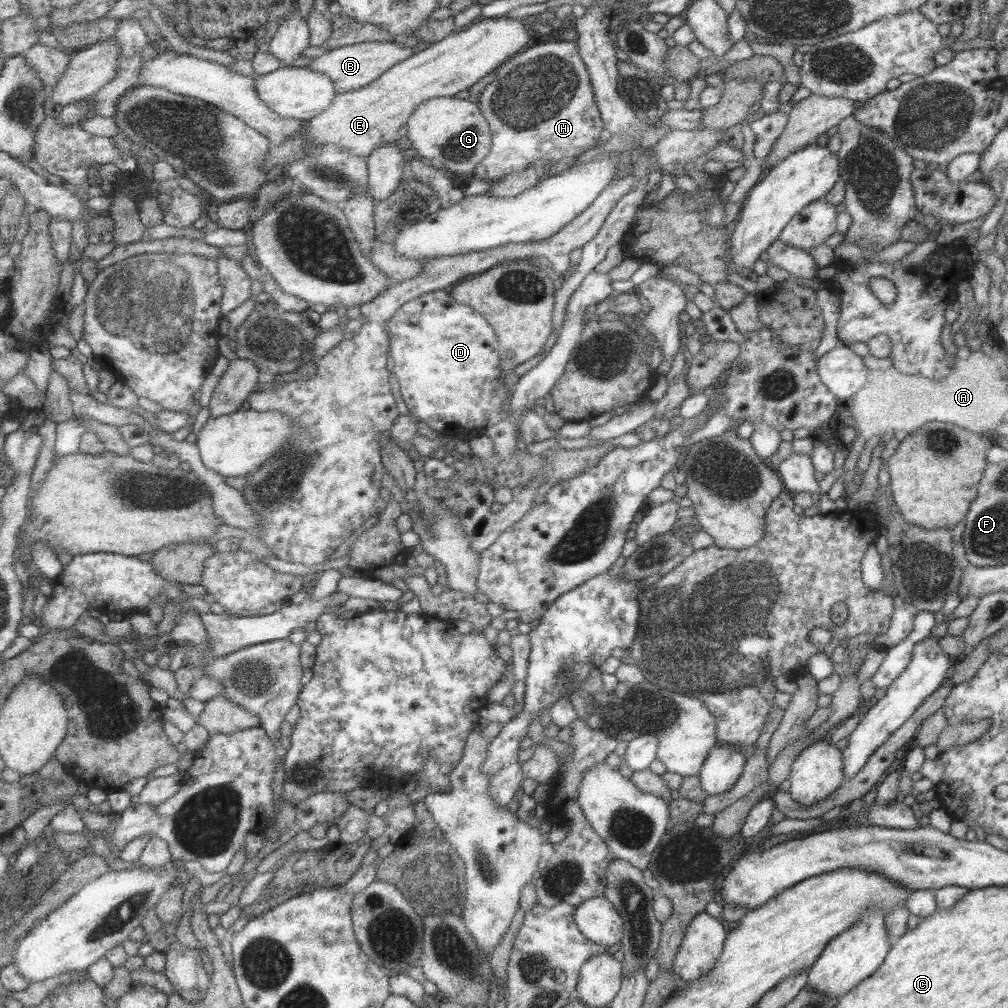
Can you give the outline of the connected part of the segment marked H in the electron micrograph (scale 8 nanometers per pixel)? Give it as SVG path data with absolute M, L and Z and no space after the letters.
M549 40L532 47L515 55L512 59L509 59L507 63L499 67L496 71L496 76L487 85L487 88L481 92L476 98L476 103L480 105L481 112L484 113L487 118L490 127L493 130L493 150L489 153L488 157L485 157L484 161L477 166L476 176L481 179L489 179L494 182L513 174L513 172L523 172L533 164L537 164L539 160L545 160L547 166L555 166L559 160L563 158L573 158L573 156L579 156L583 152L587 152L590 148L597 144L599 140L599 132L604 128L604 121L600 119L600 111L598 105L595 103L595 93L592 91L591 77L589 76L588 64L585 64L585 60L580 53L580 46L578 42L573 40Z

